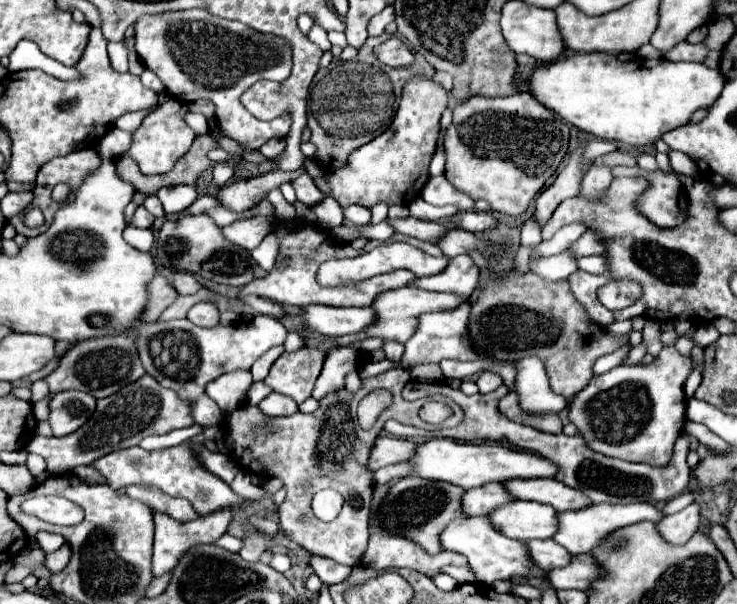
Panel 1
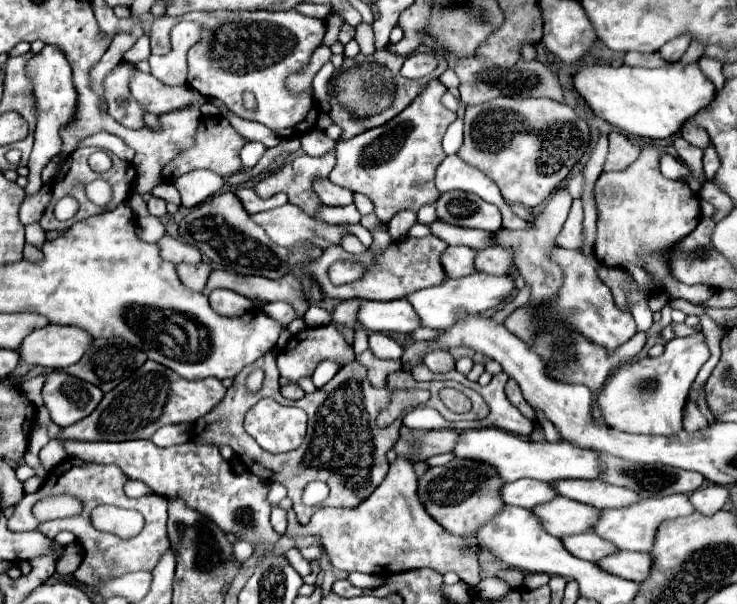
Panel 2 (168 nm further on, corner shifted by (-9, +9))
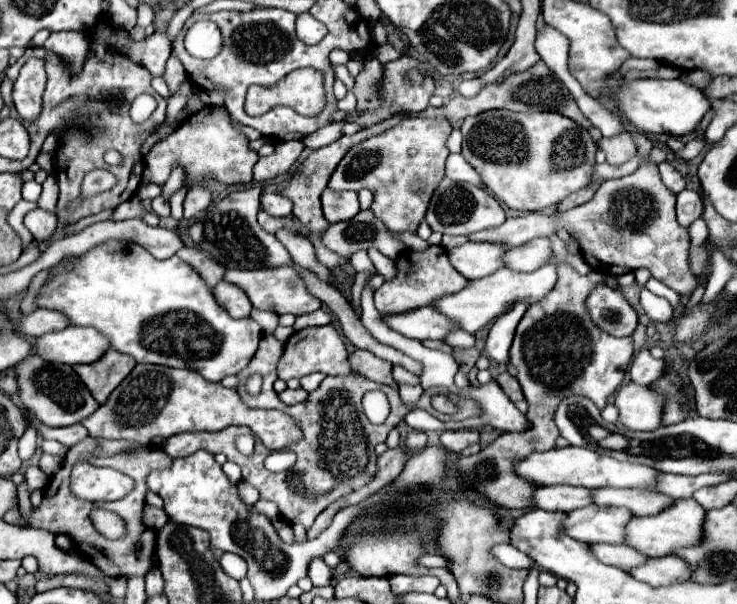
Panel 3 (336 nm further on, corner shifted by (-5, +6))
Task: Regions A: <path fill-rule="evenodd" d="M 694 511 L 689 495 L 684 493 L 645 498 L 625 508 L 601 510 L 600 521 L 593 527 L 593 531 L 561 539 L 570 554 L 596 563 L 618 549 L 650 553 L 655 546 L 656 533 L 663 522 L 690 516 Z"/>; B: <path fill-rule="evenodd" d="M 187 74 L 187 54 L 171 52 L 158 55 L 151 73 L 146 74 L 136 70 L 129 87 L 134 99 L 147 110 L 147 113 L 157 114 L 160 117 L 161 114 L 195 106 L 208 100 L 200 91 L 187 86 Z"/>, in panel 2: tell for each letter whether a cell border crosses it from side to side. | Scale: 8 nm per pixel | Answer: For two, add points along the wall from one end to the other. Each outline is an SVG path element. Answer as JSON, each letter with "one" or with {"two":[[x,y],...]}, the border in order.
{"A":{"two":[[593,530],[600,536],[607,538],[618,548]]},"B":{"two":[[150,73],[160,82],[168,85],[186,85]]}}

